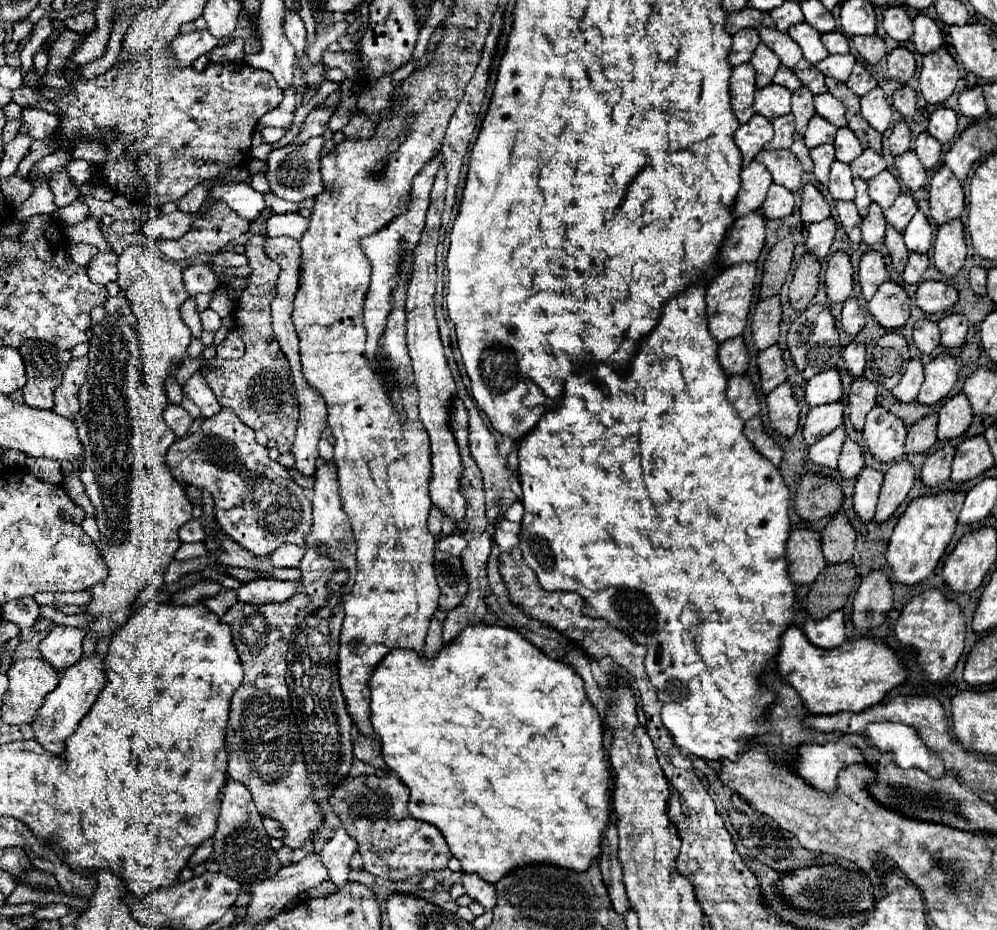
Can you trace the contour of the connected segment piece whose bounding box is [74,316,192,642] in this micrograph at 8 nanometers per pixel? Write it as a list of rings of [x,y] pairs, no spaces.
[[[106,316],[98,326],[92,328],[88,358],[88,376],[78,392],[80,412],[74,416],[74,422],[86,452],[80,480],[86,488],[92,506],[96,508],[96,522],[100,528],[100,540],[96,542],[96,548],[108,568],[108,578],[90,588],[92,600],[84,604],[84,614],[90,616],[92,622],[82,630],[98,642],[110,636],[112,630],[120,628],[126,622],[126,618],[132,614],[132,606],[138,594],[144,588],[164,586],[164,572],[168,564],[174,560],[176,548],[180,546],[178,528],[192,518],[192,504],[188,502],[182,484],[178,484],[166,470],[164,454],[176,440],[176,436],[172,434],[172,430],[168,430],[162,418],[162,412],[168,406],[168,398],[164,390],[140,384],[140,374],[136,370],[136,332],[132,330],[132,326],[124,318]]]

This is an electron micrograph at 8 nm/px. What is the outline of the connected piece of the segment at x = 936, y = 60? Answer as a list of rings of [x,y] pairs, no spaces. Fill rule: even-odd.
[[[946,48],[924,56],[918,80],[928,104],[940,106],[952,96],[958,80],[958,66],[954,58],[946,52]]]

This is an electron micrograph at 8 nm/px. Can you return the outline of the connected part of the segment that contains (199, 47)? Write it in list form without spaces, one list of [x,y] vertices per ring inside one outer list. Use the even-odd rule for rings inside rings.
[[[194,30],[188,34],[180,34],[172,40],[174,58],[178,62],[194,62],[198,56],[210,52],[214,46],[218,46],[218,40],[208,30]]]

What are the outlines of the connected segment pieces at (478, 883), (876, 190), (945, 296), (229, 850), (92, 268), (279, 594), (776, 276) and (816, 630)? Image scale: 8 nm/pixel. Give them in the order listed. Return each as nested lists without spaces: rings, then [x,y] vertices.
[[[462,872],[462,884],[466,888],[466,894],[474,900],[480,902],[486,910],[492,910],[496,904],[496,890],[492,884],[482,880],[478,874],[468,874]]]
[[[880,172],[880,176],[874,176],[872,180],[868,180],[868,188],[870,188],[870,198],[882,208],[890,208],[896,200],[896,196],[900,194],[900,184],[898,180],[888,172]]]
[[[936,280],[922,282],[914,296],[916,306],[928,316],[948,312],[956,304],[956,300],[958,300],[956,290],[944,282],[936,282]]]
[[[228,778],[220,802],[220,814],[218,814],[218,830],[212,836],[214,842],[214,854],[212,860],[220,866],[220,872],[230,876],[232,880],[240,884],[258,882],[264,878],[270,878],[270,870],[280,870],[280,862],[276,858],[276,852],[268,844],[268,836],[264,828],[256,826],[254,822],[262,822],[250,790],[232,778]]]
[[[98,252],[90,264],[88,264],[88,276],[92,282],[106,286],[108,282],[118,278],[118,270],[116,270],[116,260],[118,256],[112,252]]]
[[[258,578],[252,582],[242,582],[236,594],[240,602],[248,602],[248,604],[284,602],[296,594],[296,584],[272,580],[272,578]]]
[[[780,240],[776,242],[764,262],[764,272],[762,272],[762,282],[760,282],[760,298],[768,298],[778,294],[778,290],[782,288],[790,262],[792,262],[792,252],[794,252],[794,242],[788,240]]]
[[[836,610],[822,620],[812,620],[808,616],[804,616],[804,620],[806,622],[802,628],[808,640],[818,648],[832,650],[832,648],[838,648],[846,640],[846,626],[844,626],[842,610]]]

